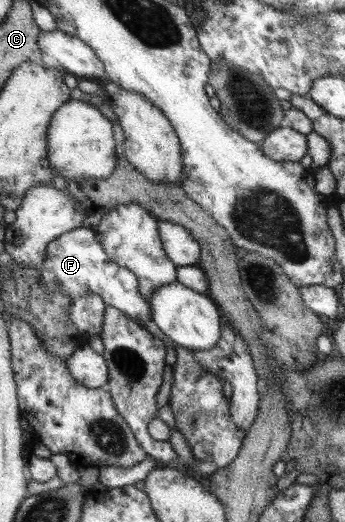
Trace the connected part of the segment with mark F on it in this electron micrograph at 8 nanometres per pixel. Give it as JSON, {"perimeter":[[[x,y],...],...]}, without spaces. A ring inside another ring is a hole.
{"perimeter":[[[78,227],[53,239],[47,245],[46,259],[38,267],[38,272],[46,293],[60,290],[62,294],[76,298],[90,292],[99,295],[107,306],[119,309],[136,322],[153,319],[151,305],[138,291],[138,276],[111,261],[92,228]]]}

